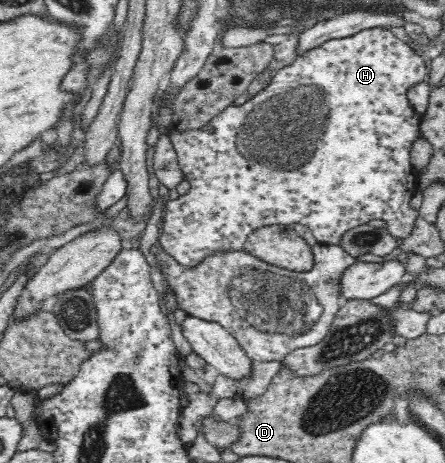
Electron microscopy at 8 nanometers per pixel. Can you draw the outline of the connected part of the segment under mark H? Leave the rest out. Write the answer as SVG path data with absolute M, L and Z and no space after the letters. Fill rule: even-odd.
M380 27L369 28L351 36L326 40L322 45L301 56L286 67L276 72L269 84L255 97L240 106L230 104L224 111L215 115L204 127L185 132L169 132L170 141L177 153L180 169L185 180L190 183L186 194L179 195L174 200L168 200L162 213L161 230L158 236L159 245L170 254L180 265L194 267L204 257L212 255L218 249L242 249L246 239L260 227L270 225L290 226L294 223L306 226L320 244L338 244L340 237L350 229L366 228L372 219L381 219L386 223L386 231L394 240L405 240L412 235L415 219L420 216L418 209L410 206L410 199L419 191L418 173L410 162L410 149L413 143L421 137L421 116L411 106L408 91L427 81L426 64L422 56L416 54L413 46L402 42L390 31Z

